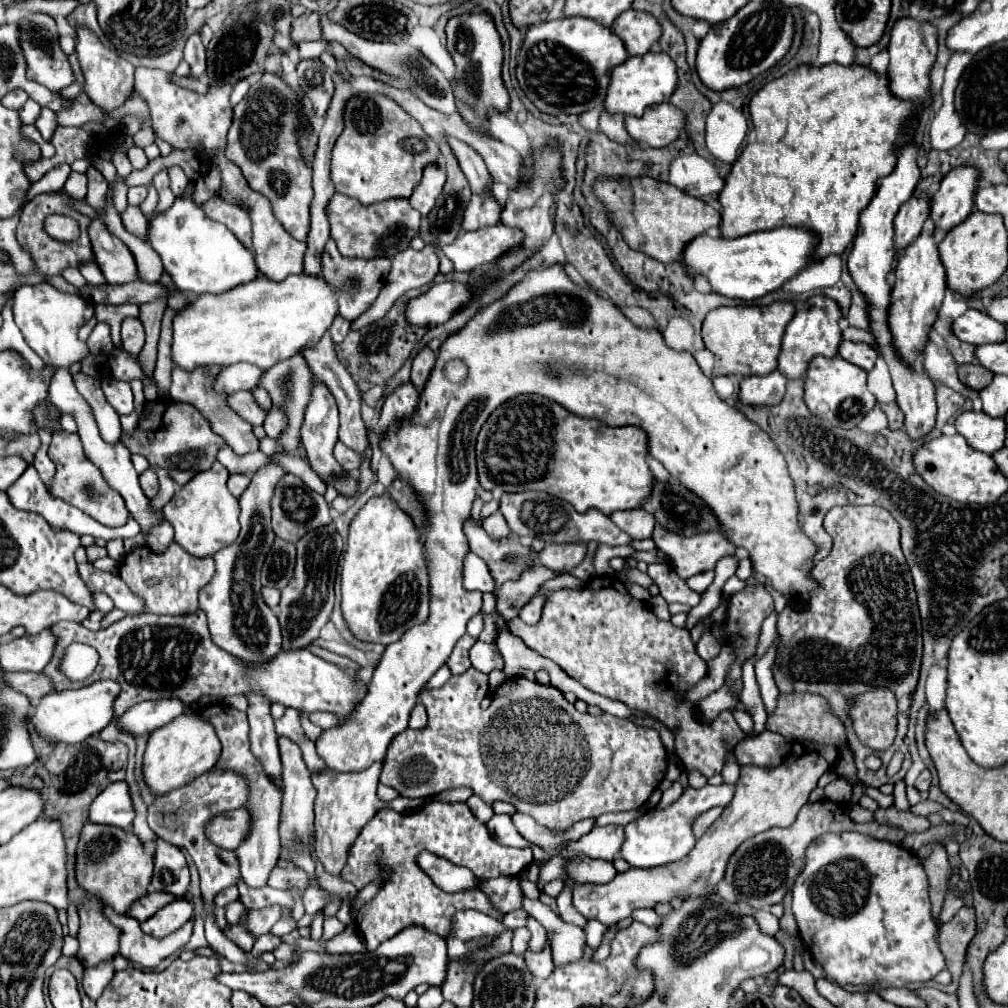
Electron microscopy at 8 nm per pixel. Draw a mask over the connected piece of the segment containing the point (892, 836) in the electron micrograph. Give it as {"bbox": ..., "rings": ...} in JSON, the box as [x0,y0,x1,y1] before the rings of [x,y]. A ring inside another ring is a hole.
{"bbox":[726,800,906,908],"rings":[[[828,800],[806,804],[798,812],[798,818],[792,826],[772,828],[768,832],[752,836],[748,842],[742,842],[736,848],[736,852],[732,854],[732,858],[728,860],[728,868],[726,868],[726,880],[732,884],[736,900],[746,902],[752,908],[762,908],[766,904],[782,902],[786,892],[792,888],[796,876],[804,868],[808,844],[814,838],[822,836],[824,832],[858,831],[862,834],[868,834],[868,836],[874,836],[878,840],[902,844],[902,840],[906,836],[904,830],[892,828],[892,826],[880,826],[880,824],[856,824],[844,812],[837,812],[840,808],[840,806],[834,807],[834,802]]]}

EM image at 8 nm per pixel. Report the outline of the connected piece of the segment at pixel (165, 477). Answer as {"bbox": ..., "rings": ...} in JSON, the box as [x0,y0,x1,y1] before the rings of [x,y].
{"bbox":[152,466,176,510],"rings":[[[152,466],[152,468],[154,468],[154,472],[156,472],[156,476],[160,478],[160,492],[156,494],[156,498],[152,498],[152,506],[158,506],[158,510],[160,510],[160,508],[172,498],[176,486],[174,486],[174,480],[170,478],[168,470],[164,470],[164,468],[160,468],[160,466]]]}

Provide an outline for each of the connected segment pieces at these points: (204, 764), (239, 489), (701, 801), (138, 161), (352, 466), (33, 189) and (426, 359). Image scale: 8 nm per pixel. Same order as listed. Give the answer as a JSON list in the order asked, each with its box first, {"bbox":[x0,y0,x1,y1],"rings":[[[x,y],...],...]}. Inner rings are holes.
[{"bbox":[142,714,222,796],"rings":[[[182,714],[180,718],[174,718],[170,724],[150,734],[144,752],[144,764],[142,764],[144,782],[154,796],[168,794],[168,790],[186,786],[188,782],[208,772],[216,764],[220,756],[220,748],[222,748],[220,740],[208,722],[200,720],[198,714],[190,714],[190,716]]]},{"bbox":[228,474,252,498],"rings":[[[232,474],[230,478],[228,478],[228,490],[236,496],[236,498],[240,498],[240,494],[246,490],[246,486],[250,484],[250,478],[252,478],[252,474]]]},{"bbox":[620,784,734,868],"rings":[[[706,784],[700,790],[694,788],[684,790],[684,794],[670,808],[662,812],[648,812],[638,820],[626,824],[626,840],[620,850],[622,858],[634,868],[654,868],[684,858],[696,844],[696,838],[692,834],[692,820],[714,806],[726,806],[732,798],[734,798],[734,784],[720,784],[720,786]]]},{"bbox":[127,146,149,170],"rings":[[[133,146],[130,150],[128,150],[127,156],[135,170],[144,169],[149,162],[144,150],[136,146]]]},{"bbox":[334,442,364,470],"rings":[[[336,442],[334,446],[334,456],[336,460],[346,468],[346,470],[358,470],[362,460],[364,460],[364,454],[356,454],[356,450],[344,446],[342,442]]]},{"bbox":[26,164,70,200],"rings":[[[60,164],[47,172],[39,181],[34,182],[30,186],[30,194],[26,200],[34,198],[36,194],[42,194],[42,192],[52,192],[63,188],[70,172],[70,165]]]},{"bbox":[410,346,436,390],"rings":[[[424,346],[416,354],[416,358],[412,362],[412,376],[410,376],[410,380],[414,382],[414,386],[418,390],[422,390],[422,386],[424,386],[428,374],[430,374],[430,370],[432,370],[432,366],[434,366],[434,362],[436,362],[436,352],[430,350],[428,346]]]}]

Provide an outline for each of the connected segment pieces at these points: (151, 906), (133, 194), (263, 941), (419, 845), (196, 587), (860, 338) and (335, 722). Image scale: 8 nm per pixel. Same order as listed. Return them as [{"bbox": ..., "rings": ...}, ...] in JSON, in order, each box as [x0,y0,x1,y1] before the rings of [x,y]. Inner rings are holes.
[{"bbox":[128,890,180,922],"rings":[[[156,890],[148,892],[146,896],[140,898],[140,902],[132,904],[132,908],[128,910],[128,916],[136,918],[138,922],[144,922],[150,916],[154,916],[160,908],[164,908],[168,902],[174,902],[174,900],[180,900],[180,898],[176,898],[174,894],[160,894]]]},{"bbox":[128,186,146,206],"rings":[[[134,186],[128,190],[128,204],[130,206],[140,206],[146,198],[146,186]]]},{"bbox":[252,934,282,960],"rings":[[[264,934],[264,936],[256,938],[256,944],[254,944],[254,948],[252,948],[252,958],[258,960],[262,952],[272,952],[280,942],[282,942],[282,940],[276,938],[276,936],[272,936],[272,934]]]},{"bbox":[342,800,532,952],"rings":[[[432,800],[420,810],[412,810],[408,814],[400,814],[390,808],[382,808],[376,812],[356,842],[350,846],[348,862],[342,870],[342,880],[352,882],[360,892],[372,880],[382,880],[378,896],[366,902],[356,914],[356,928],[360,930],[368,952],[376,950],[380,942],[392,938],[400,930],[408,926],[422,926],[428,932],[438,936],[450,934],[452,930],[452,914],[456,910],[480,910],[492,918],[502,920],[504,914],[492,906],[492,900],[478,890],[462,890],[460,894],[448,894],[440,890],[426,872],[416,866],[416,856],[428,850],[440,858],[450,860],[452,864],[466,866],[478,876],[496,878],[496,876],[516,876],[528,864],[532,864],[532,850],[524,848],[510,848],[498,844],[486,830],[486,826],[470,812],[464,802],[438,802]]]},{"bbox":[120,542,216,614],"rings":[[[176,542],[164,552],[156,554],[148,546],[130,552],[120,564],[120,578],[126,586],[140,598],[144,598],[144,614],[190,614],[198,608],[198,592],[212,580],[216,572],[212,558],[194,558],[186,554]],[[148,578],[158,578],[160,584],[150,588],[146,586]]]},{"bbox":[842,326,874,344],"rings":[[[848,326],[844,332],[842,332],[842,338],[844,340],[852,340],[852,342],[868,342],[868,344],[874,344],[874,336],[872,332],[868,330],[862,330],[862,328],[854,328],[854,326]]]},{"bbox":[309,712,340,730],"rings":[[[313,712],[309,714],[309,719],[312,723],[318,725],[323,730],[340,725],[339,718],[328,712]]]}]

